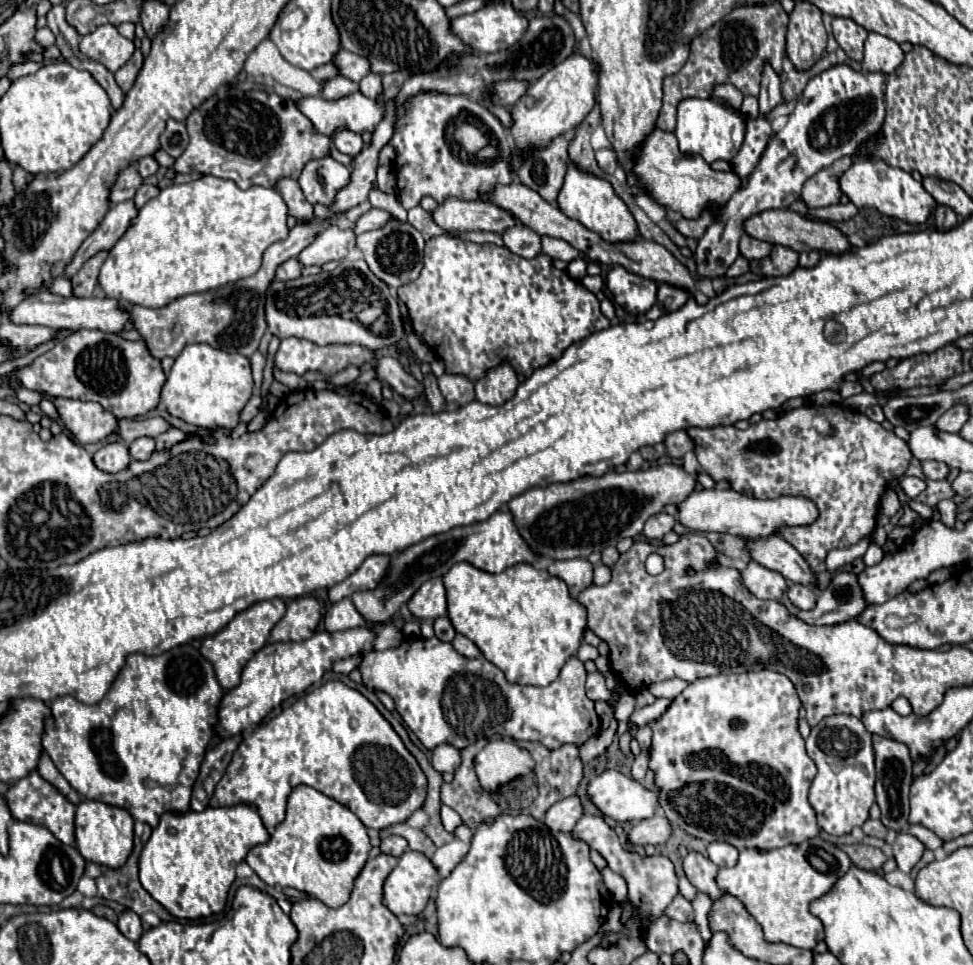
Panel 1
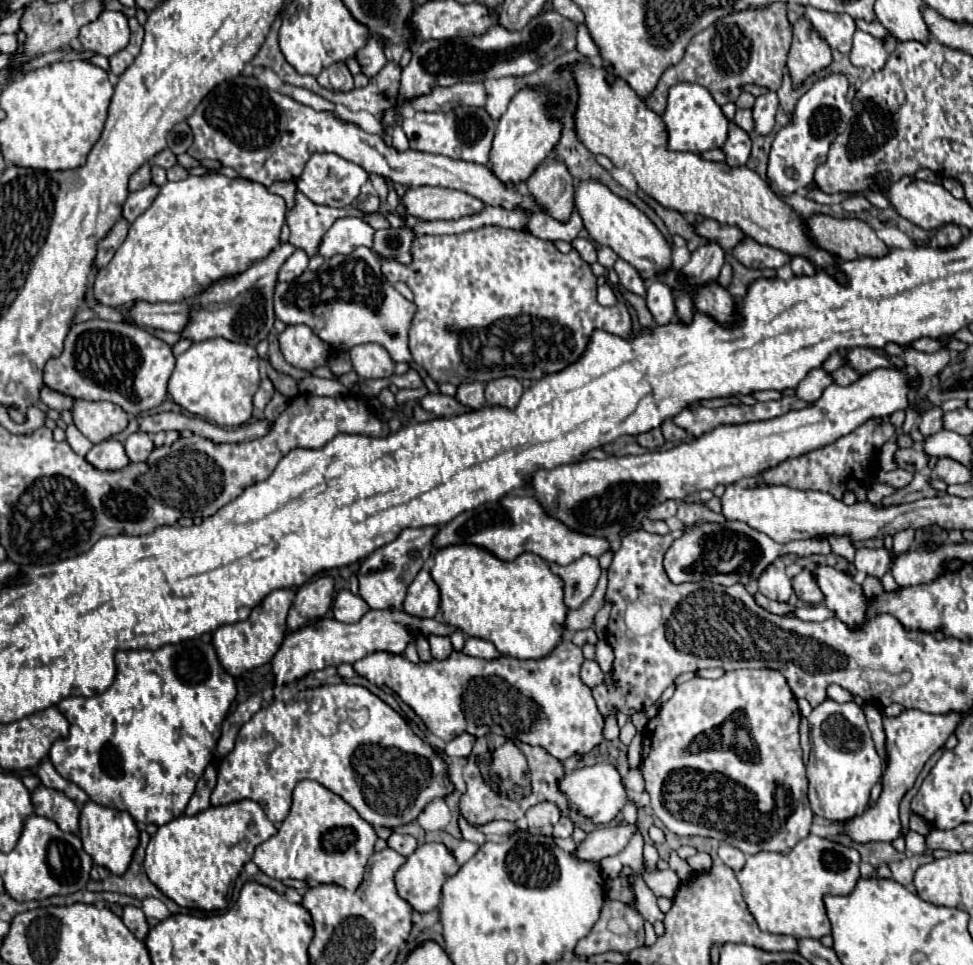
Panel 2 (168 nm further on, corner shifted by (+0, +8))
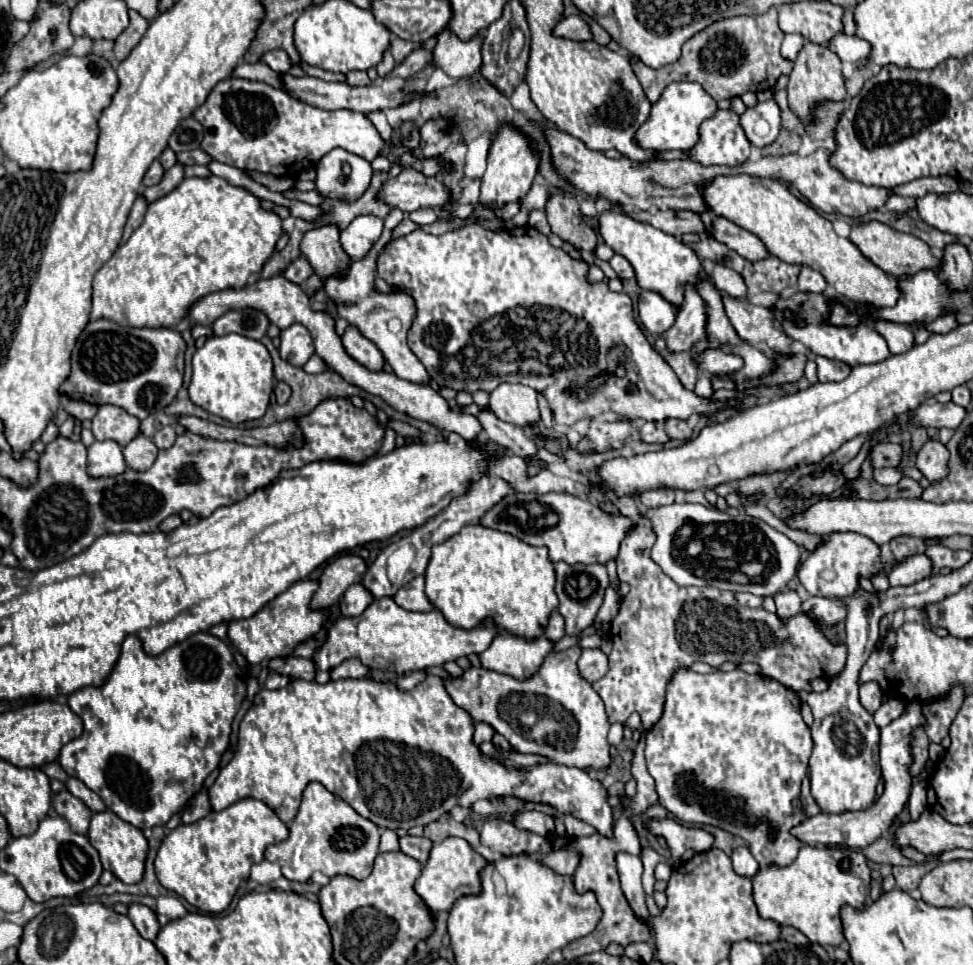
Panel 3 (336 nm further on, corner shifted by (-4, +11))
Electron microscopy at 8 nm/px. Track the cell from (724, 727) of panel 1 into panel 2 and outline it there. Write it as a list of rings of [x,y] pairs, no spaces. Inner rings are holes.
[[[738,669],[728,671],[720,679],[690,679],[676,687],[674,695],[660,707],[658,715],[652,717],[644,729],[644,753],[642,753],[642,773],[646,781],[646,791],[650,793],[652,809],[658,815],[658,819],[678,837],[712,837],[722,843],[730,843],[738,849],[742,849],[746,855],[752,855],[754,851],[790,851],[794,843],[804,839],[810,833],[810,825],[814,819],[814,813],[810,809],[808,801],[808,775],[806,765],[802,759],[802,747],[800,747],[800,711],[794,693],[790,691],[784,675],[774,669]]]

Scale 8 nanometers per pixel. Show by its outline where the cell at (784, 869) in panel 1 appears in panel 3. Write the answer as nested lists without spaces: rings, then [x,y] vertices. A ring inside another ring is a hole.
[[[802,846],[790,866],[760,870],[752,878],[752,884],[754,902],[762,918],[798,928],[810,942],[836,948],[844,942],[840,908],[864,908],[870,894],[870,880],[870,868],[862,852],[852,848]]]

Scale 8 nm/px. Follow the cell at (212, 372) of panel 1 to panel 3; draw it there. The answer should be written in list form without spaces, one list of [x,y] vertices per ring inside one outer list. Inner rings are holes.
[[[240,334],[212,336],[194,352],[192,368],[194,374],[188,394],[196,406],[232,424],[256,420],[266,414],[274,388],[274,368],[270,352],[262,342]]]

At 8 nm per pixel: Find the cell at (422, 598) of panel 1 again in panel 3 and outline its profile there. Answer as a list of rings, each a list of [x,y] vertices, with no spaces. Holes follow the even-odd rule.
[[[416,576],[406,586],[402,586],[394,596],[394,602],[410,612],[430,612],[432,604],[424,594],[424,576]]]

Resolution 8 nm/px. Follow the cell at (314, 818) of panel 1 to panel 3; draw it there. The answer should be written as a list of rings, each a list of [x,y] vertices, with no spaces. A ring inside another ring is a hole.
[[[312,782],[304,790],[300,810],[290,824],[290,836],[280,844],[270,846],[266,850],[266,860],[284,860],[282,874],[296,882],[310,880],[314,872],[322,872],[330,878],[348,874],[362,880],[372,872],[374,858],[378,856],[378,842],[380,830],[374,822],[362,818],[354,808],[328,792],[322,784]]]

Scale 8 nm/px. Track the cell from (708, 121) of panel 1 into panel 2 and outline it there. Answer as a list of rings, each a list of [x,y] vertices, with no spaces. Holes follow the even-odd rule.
[[[678,83],[670,87],[668,105],[662,115],[668,131],[668,143],[672,151],[704,153],[708,149],[720,149],[728,137],[728,119],[720,105],[712,99],[710,91],[696,83]]]

